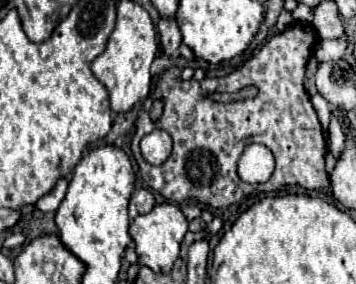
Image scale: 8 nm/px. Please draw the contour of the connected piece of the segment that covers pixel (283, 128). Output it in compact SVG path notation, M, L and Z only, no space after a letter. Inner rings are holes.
M292 23L284 33L272 37L258 55L248 59L228 77L178 81L178 69L164 71L154 91L154 99L164 101L164 113L160 121L152 123L148 107L144 107L140 111L136 133L130 145L144 183L172 203L200 201L212 209L230 207L232 203L242 201L254 191L278 193L294 185L306 191L328 187L330 181L324 171L326 141L322 139L320 121L310 103L310 97L304 91L304 67L316 41L316 29L310 23ZM248 85L260 85L254 99L236 103L214 103L212 99L208 99L208 95L214 91L238 91ZM152 129L168 131L174 141L172 155L158 167L148 165L138 149L140 139L146 133L152 133ZM250 143L266 145L276 159L276 171L272 173L270 181L262 185L244 183L236 173L238 159L244 147Z

